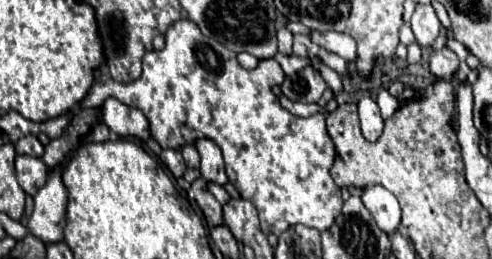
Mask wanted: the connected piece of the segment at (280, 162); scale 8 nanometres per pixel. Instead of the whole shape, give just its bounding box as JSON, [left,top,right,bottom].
[80,19,342,235]

